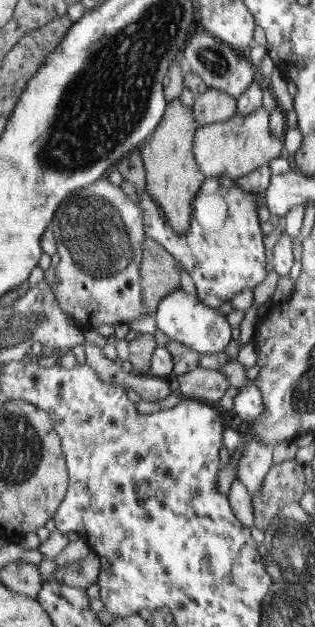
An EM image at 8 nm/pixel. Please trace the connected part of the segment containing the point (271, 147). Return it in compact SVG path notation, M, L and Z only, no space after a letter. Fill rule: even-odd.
M262 106L252 114L238 115L224 122L196 128L192 154L206 179L226 176L236 180L285 153L283 139L276 138L270 132L269 113Z

